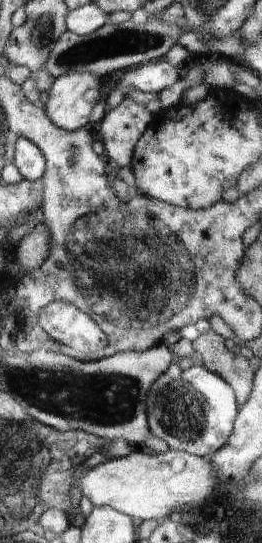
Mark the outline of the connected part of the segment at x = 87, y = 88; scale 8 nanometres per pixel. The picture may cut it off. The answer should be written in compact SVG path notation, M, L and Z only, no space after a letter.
M72 70L54 79L43 110L55 126L69 131L89 126L91 110L101 96L97 78L89 72Z

